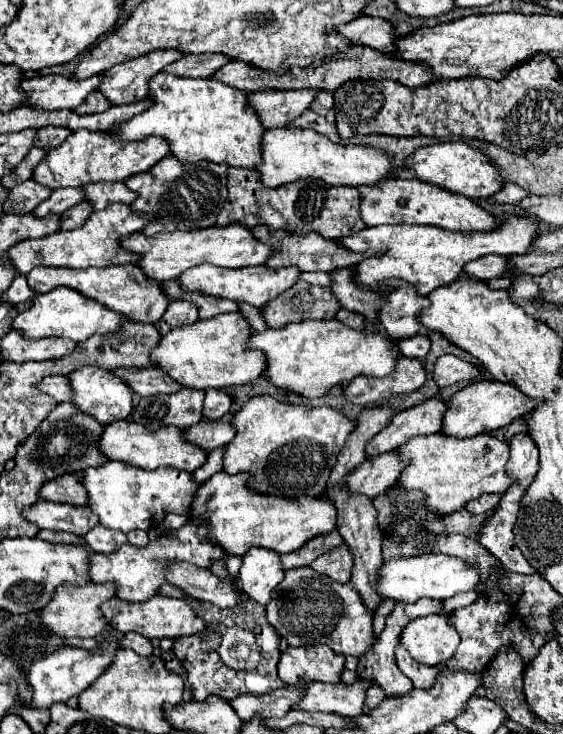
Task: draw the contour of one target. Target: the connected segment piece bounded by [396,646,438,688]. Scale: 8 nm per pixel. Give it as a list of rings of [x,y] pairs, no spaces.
[[[402,646],[396,648],[396,662],[398,662],[398,668],[412,680],[412,684],[416,688],[430,688],[436,680],[436,670],[438,668],[430,668],[430,666],[422,666],[420,662],[414,662],[406,650],[402,650]]]

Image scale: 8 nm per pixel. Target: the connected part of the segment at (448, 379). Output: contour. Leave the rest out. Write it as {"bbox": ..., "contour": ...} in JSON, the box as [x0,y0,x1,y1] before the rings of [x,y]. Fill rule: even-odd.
{"bbox":[432,356,490,388],"contour":[[[440,356],[436,360],[436,366],[434,366],[434,372],[432,372],[432,378],[434,382],[444,388],[444,386],[452,386],[456,382],[462,382],[462,380],[482,380],[482,378],[490,378],[488,374],[480,372],[476,366],[472,366],[470,362],[466,360],[460,360],[458,356]]]}

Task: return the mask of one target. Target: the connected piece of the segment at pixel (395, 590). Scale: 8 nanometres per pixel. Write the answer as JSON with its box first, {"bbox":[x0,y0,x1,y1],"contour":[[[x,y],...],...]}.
{"bbox":[378,554,480,602],"contour":[[[424,554],[424,556],[412,556],[412,558],[392,558],[380,568],[380,580],[378,580],[378,594],[384,598],[414,602],[420,598],[452,598],[458,592],[476,590],[480,584],[480,574],[470,566],[468,562],[462,562],[462,558],[454,558],[450,554]]]}

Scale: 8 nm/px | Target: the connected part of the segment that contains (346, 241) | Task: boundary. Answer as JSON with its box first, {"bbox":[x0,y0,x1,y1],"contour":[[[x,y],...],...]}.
{"bbox":[340,216,538,296],"contour":[[[508,216],[500,218],[502,226],[498,230],[490,230],[490,234],[462,234],[462,232],[450,232],[450,230],[438,230],[436,226],[374,226],[364,228],[358,234],[346,236],[340,242],[352,250],[360,252],[366,258],[354,268],[356,278],[362,286],[368,286],[372,290],[378,290],[378,284],[388,278],[400,278],[408,284],[412,284],[418,294],[428,296],[434,288],[446,286],[454,282],[462,270],[464,264],[482,258],[486,254],[524,254],[530,250],[532,240],[538,236],[538,220],[530,216]]]}

